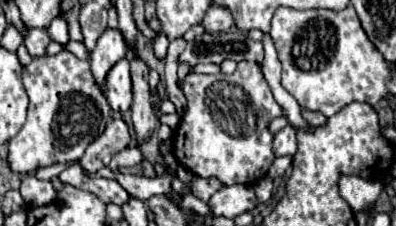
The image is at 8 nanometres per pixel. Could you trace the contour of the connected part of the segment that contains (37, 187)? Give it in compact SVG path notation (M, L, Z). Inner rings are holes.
M34 172L24 174L22 184L20 184L20 194L26 204L48 204L54 200L54 188L48 180L36 178Z

